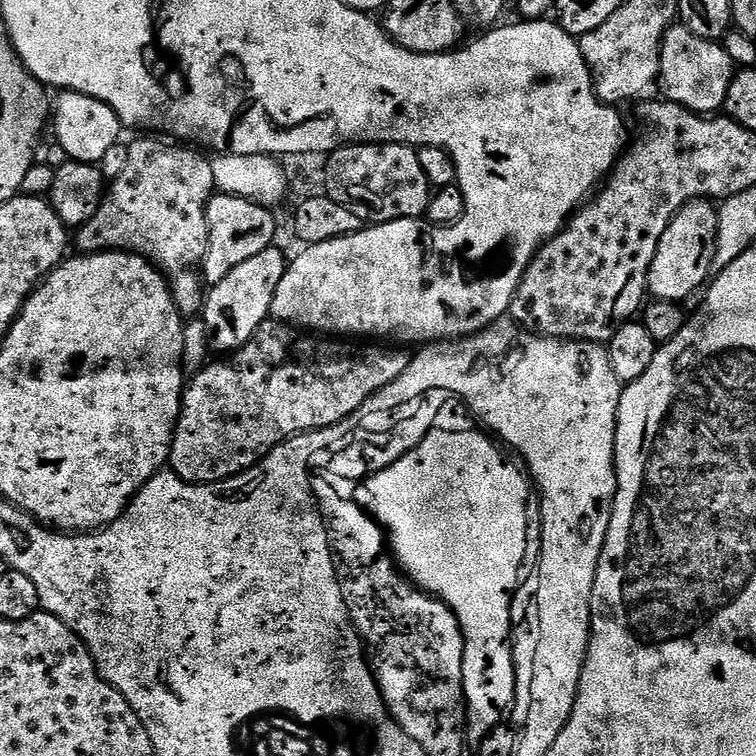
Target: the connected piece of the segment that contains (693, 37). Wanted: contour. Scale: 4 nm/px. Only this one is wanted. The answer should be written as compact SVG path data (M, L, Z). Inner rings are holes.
M677 22L666 30L660 47L659 87L664 87L663 99L672 100L691 112L716 114L726 102L726 90L730 82L734 65L730 54L726 54L723 43L706 38L698 38L694 30L685 28Z

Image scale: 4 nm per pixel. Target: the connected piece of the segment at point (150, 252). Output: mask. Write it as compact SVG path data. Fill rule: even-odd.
M164 138L144 139L148 140L136 140L129 146L124 169L117 174L113 184L111 181L107 185L94 218L90 218L90 222L86 222L75 233L74 248L80 254L119 250L143 256L164 273L178 310L191 318L195 312L197 315L203 309L206 295L201 273L197 269L204 263L208 245L206 210L216 192L212 160L203 151L180 142L169 142Z

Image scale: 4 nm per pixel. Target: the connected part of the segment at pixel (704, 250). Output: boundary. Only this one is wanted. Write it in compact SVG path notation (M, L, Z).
M701 198L691 200L672 219L670 226L666 226L666 234L662 234L662 242L658 242L654 262L648 271L648 292L655 299L684 302L687 301L687 296L694 295L700 287L701 291L709 283L717 263L719 217L717 205Z

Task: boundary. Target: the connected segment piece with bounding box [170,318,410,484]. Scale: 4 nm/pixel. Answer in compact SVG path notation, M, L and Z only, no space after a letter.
M271 318L265 320L262 326L242 346L239 352L231 353L225 364L212 364L204 368L196 377L191 377L190 383L184 389L184 395L180 402L180 417L176 420L176 432L172 435L172 451L170 453L171 471L177 472L188 484L216 484L219 480L229 480L231 476L238 476L248 468L253 468L260 463L268 453L273 452L283 440L291 440L293 436L299 436L301 432L315 432L318 428L329 428L338 422L342 422L350 414L357 412L370 397L381 392L390 382L394 382L406 370L410 356L400 346L376 346L380 348L367 348L364 342L345 342L340 338L317 338L312 334L305 334L290 324Z

